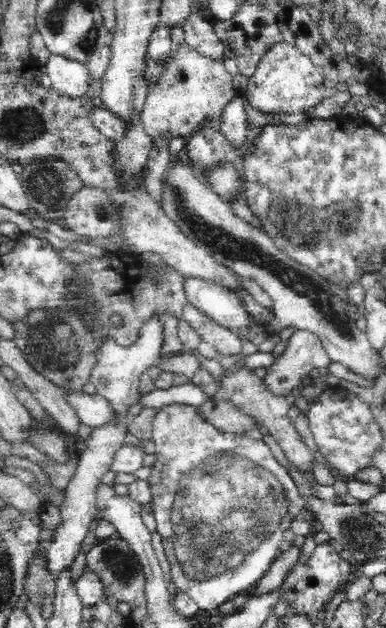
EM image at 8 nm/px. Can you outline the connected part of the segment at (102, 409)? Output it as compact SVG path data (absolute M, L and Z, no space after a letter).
M72 392L65 394L65 400L75 409L82 424L96 428L116 418L115 409L100 394Z

